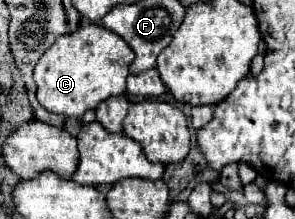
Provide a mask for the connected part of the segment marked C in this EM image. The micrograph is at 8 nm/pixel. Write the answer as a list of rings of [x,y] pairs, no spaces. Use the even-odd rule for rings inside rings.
[[[100,23],[80,25],[74,33],[66,33],[40,57],[34,67],[34,81],[38,85],[36,97],[42,107],[66,117],[82,117],[88,109],[112,95],[124,95],[128,69],[134,61],[134,51],[118,33]]]

